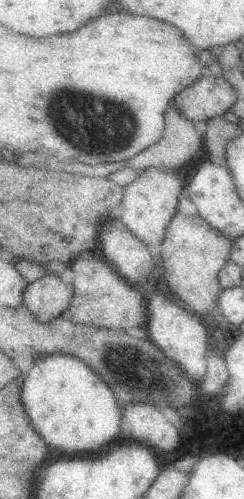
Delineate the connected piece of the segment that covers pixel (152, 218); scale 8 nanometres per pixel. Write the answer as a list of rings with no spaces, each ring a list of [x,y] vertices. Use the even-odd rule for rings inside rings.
[[[141,170],[141,178],[125,188],[125,200],[123,200],[123,214],[121,224],[125,224],[139,240],[147,244],[151,252],[159,252],[165,240],[165,232],[169,232],[169,226],[173,224],[173,218],[177,216],[179,198],[187,196],[187,188],[183,188],[183,180],[177,176],[177,172],[165,172],[165,170]]]

